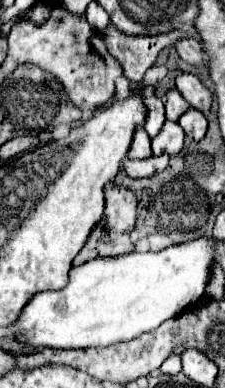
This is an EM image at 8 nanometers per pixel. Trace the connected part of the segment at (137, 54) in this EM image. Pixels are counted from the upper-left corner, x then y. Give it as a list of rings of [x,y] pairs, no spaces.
[[[109,24],[105,30],[101,30],[101,36],[107,44],[109,54],[121,64],[123,68],[123,76],[129,82],[141,82],[145,72],[153,66],[157,54],[175,44],[181,36],[197,36],[195,28],[191,28],[189,32],[183,30],[175,30],[169,34],[159,34],[159,36],[127,36],[123,32],[119,32],[113,24]]]

